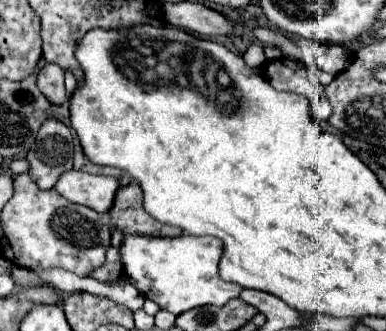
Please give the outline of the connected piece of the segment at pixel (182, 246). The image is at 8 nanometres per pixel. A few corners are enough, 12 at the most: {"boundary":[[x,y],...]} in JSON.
{"boundary":[[124,235],[120,279],[180,315],[226,305],[214,237]]}

